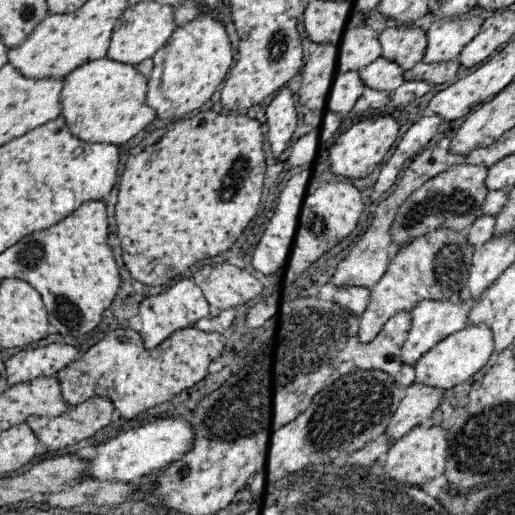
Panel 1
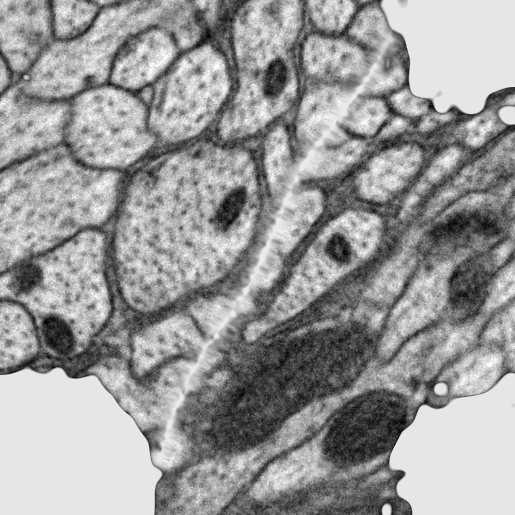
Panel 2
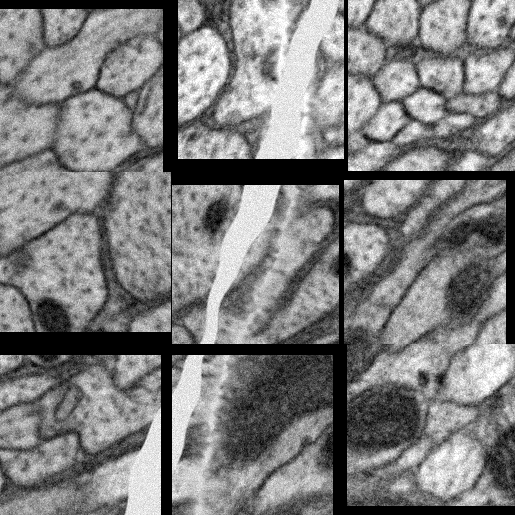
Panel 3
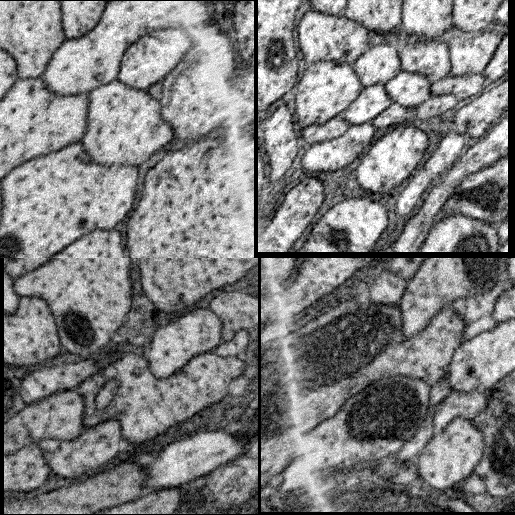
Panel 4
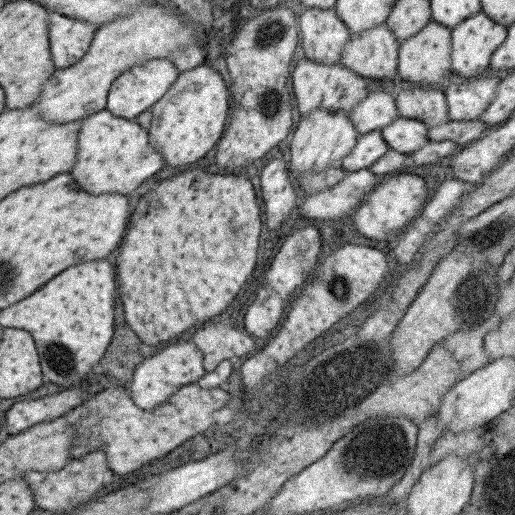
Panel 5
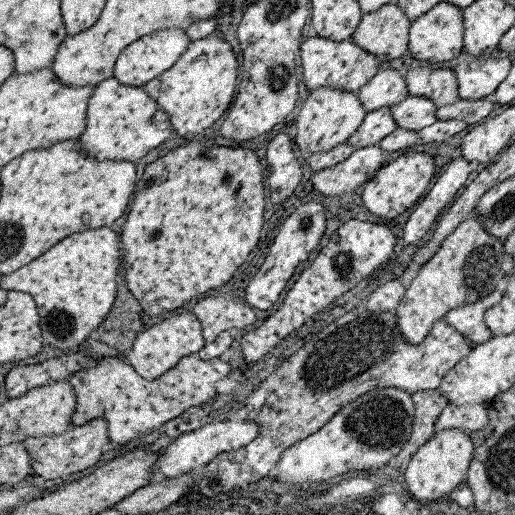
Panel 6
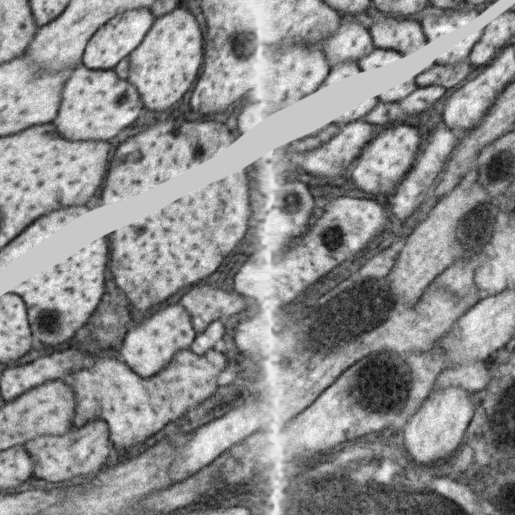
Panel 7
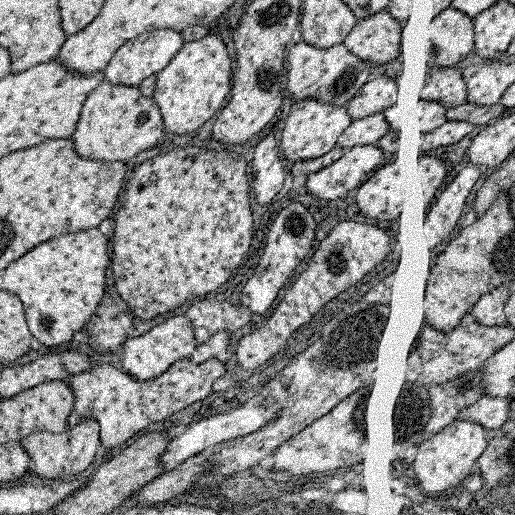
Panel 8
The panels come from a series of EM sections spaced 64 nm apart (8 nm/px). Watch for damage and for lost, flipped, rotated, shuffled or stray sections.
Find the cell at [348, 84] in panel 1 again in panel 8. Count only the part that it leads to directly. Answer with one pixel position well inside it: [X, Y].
[366, 131]

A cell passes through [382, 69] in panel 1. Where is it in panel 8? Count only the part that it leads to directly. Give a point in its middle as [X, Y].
[424, 116]

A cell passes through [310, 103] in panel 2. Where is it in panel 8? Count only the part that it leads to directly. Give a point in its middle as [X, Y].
[311, 128]

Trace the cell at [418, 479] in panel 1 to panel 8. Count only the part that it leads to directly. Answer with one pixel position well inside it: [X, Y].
[447, 459]

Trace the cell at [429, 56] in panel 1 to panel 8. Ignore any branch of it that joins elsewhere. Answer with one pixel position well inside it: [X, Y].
[485, 83]

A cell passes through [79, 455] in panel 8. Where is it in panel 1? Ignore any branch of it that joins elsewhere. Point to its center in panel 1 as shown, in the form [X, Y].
[80, 422]

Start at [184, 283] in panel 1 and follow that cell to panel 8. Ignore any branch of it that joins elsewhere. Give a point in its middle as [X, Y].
[150, 356]

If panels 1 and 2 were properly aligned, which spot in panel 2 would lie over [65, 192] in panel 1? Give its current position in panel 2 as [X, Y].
[64, 217]

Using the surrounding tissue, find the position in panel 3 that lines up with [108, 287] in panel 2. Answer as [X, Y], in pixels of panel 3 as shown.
[102, 271]

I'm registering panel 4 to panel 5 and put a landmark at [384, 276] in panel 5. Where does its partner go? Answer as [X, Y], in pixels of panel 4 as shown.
[387, 231]

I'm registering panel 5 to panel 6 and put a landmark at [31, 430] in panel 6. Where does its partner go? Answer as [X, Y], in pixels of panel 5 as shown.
[34, 466]

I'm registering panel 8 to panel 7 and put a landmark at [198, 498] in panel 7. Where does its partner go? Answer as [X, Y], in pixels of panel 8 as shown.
[170, 495]

